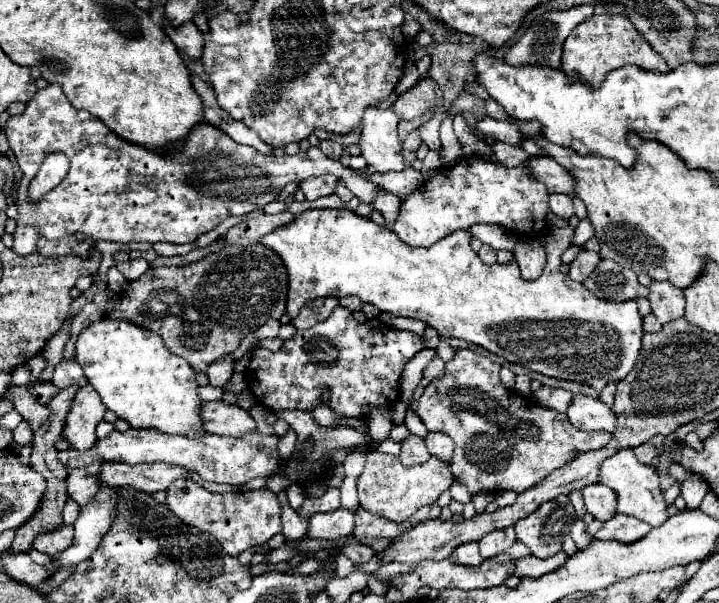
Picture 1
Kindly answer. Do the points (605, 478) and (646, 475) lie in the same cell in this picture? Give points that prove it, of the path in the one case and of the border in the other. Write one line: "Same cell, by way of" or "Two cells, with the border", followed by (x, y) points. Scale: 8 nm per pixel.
Same cell, by way of (626, 476)

